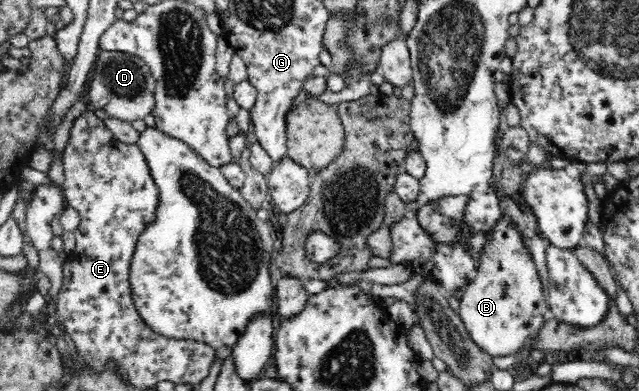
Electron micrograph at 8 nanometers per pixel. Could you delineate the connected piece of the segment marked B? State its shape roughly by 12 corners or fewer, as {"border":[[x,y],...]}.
{"border":[[486,231],[459,317],[492,358],[552,318],[525,233]]}

